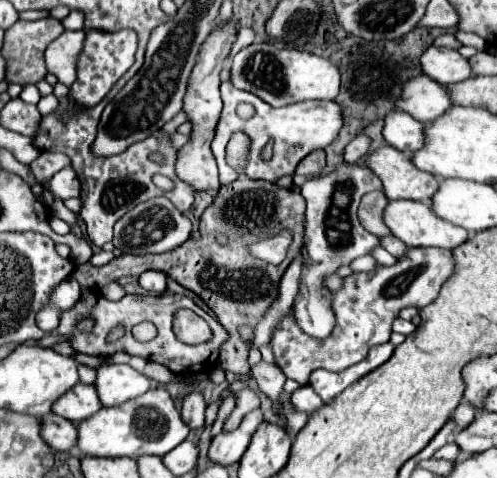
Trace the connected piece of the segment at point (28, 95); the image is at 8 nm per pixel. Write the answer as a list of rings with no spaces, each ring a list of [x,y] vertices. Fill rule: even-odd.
[[[27,84],[27,86],[23,86],[23,90],[21,90],[19,98],[21,98],[23,102],[27,102],[27,104],[37,104],[37,102],[41,100],[41,96],[39,96],[39,90],[37,90],[37,86],[33,86],[33,84]]]

